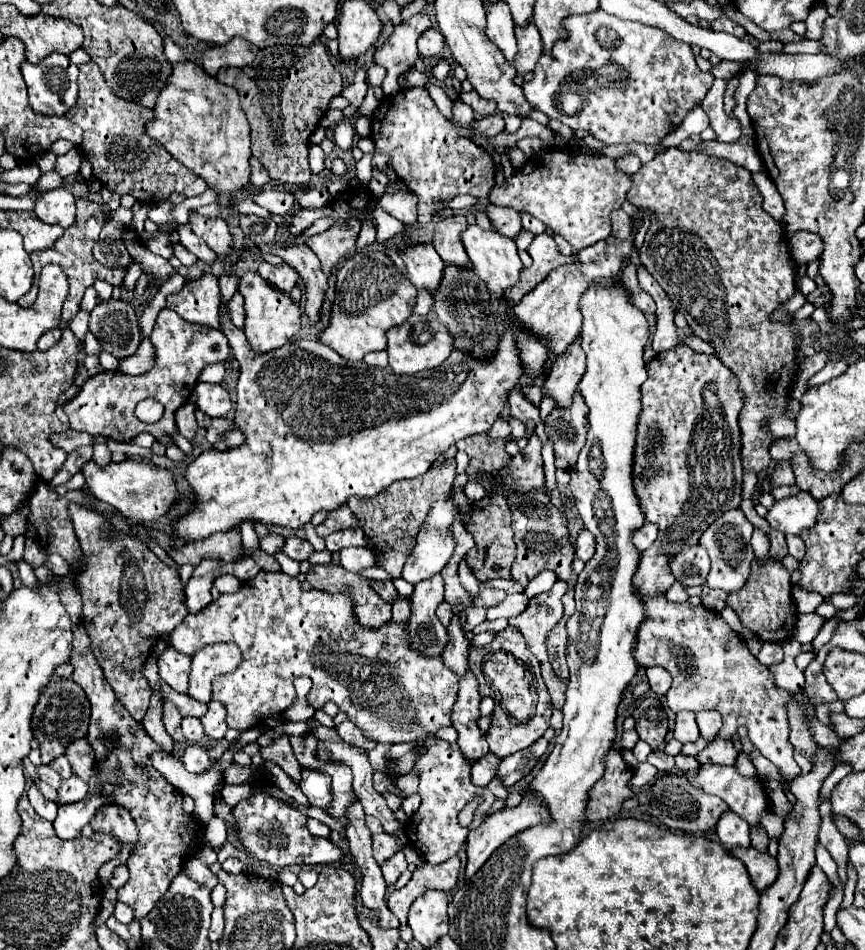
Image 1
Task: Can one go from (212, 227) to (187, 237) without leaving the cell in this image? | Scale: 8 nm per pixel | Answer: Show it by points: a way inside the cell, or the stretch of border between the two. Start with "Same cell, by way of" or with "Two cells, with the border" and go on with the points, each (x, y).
Two cells, with the border (188, 224), (190, 225), (192, 232), (194, 232), (196, 236), (202, 238), (202, 240), (206, 242), (206, 244), (217, 255)

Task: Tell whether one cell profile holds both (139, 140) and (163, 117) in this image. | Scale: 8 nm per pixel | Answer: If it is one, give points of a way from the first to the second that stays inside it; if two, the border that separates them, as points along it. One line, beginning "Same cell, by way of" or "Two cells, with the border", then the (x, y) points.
Two cells, with the border (153, 109), (154, 117), (147, 119), (145, 123), (146, 134), (149, 134), (150, 138), (162, 144), (178, 162), (181, 162), (189, 169)

